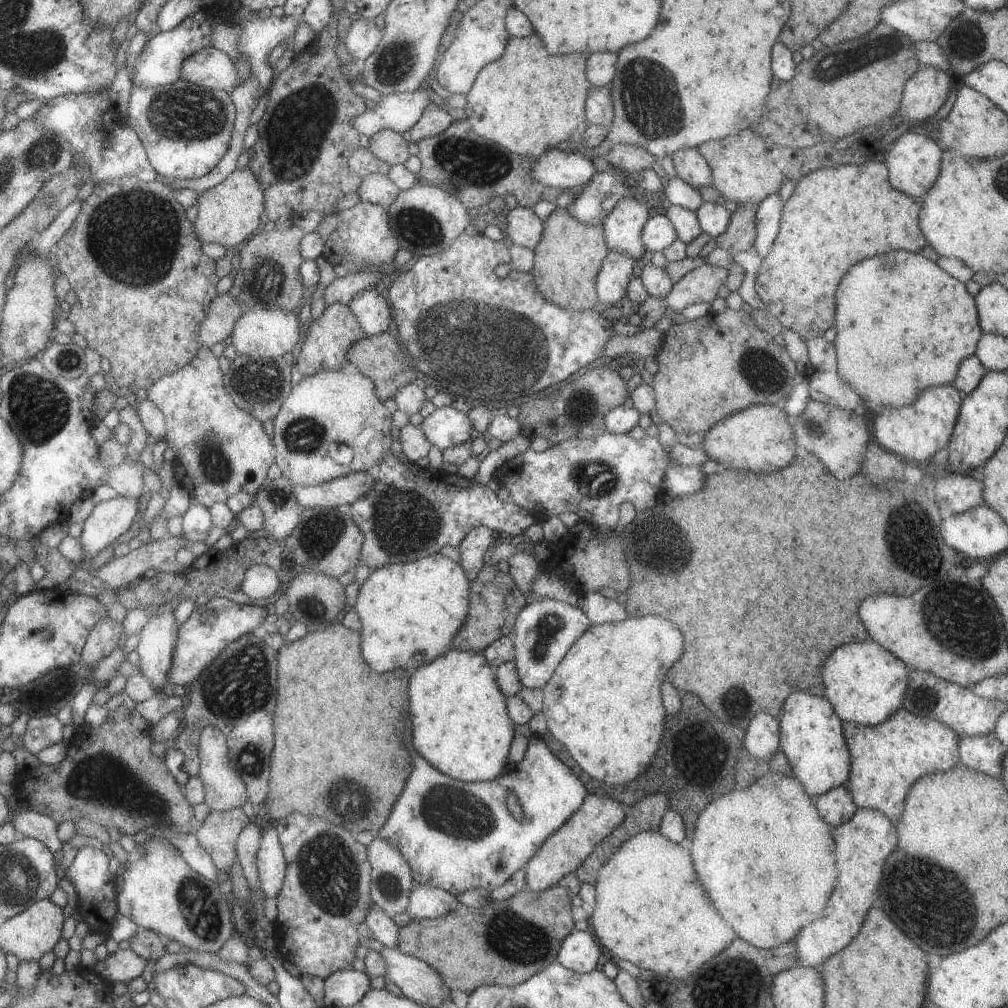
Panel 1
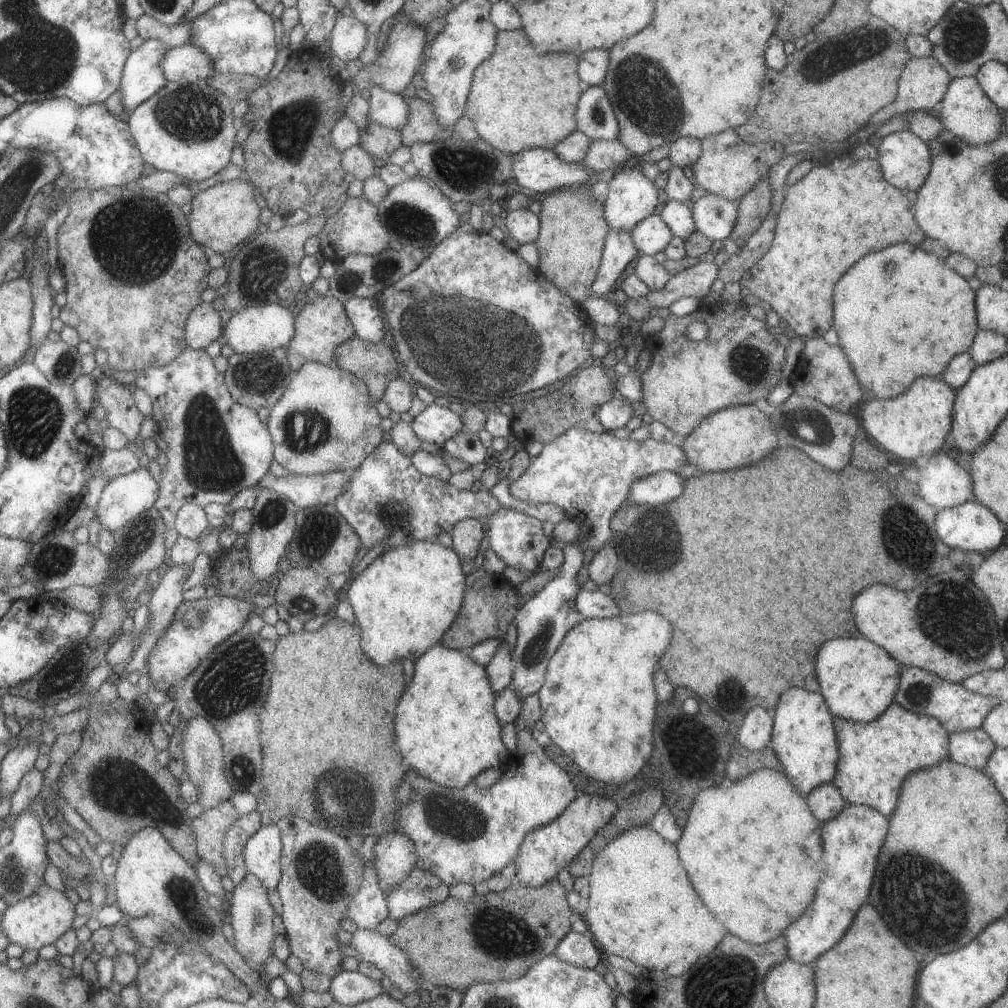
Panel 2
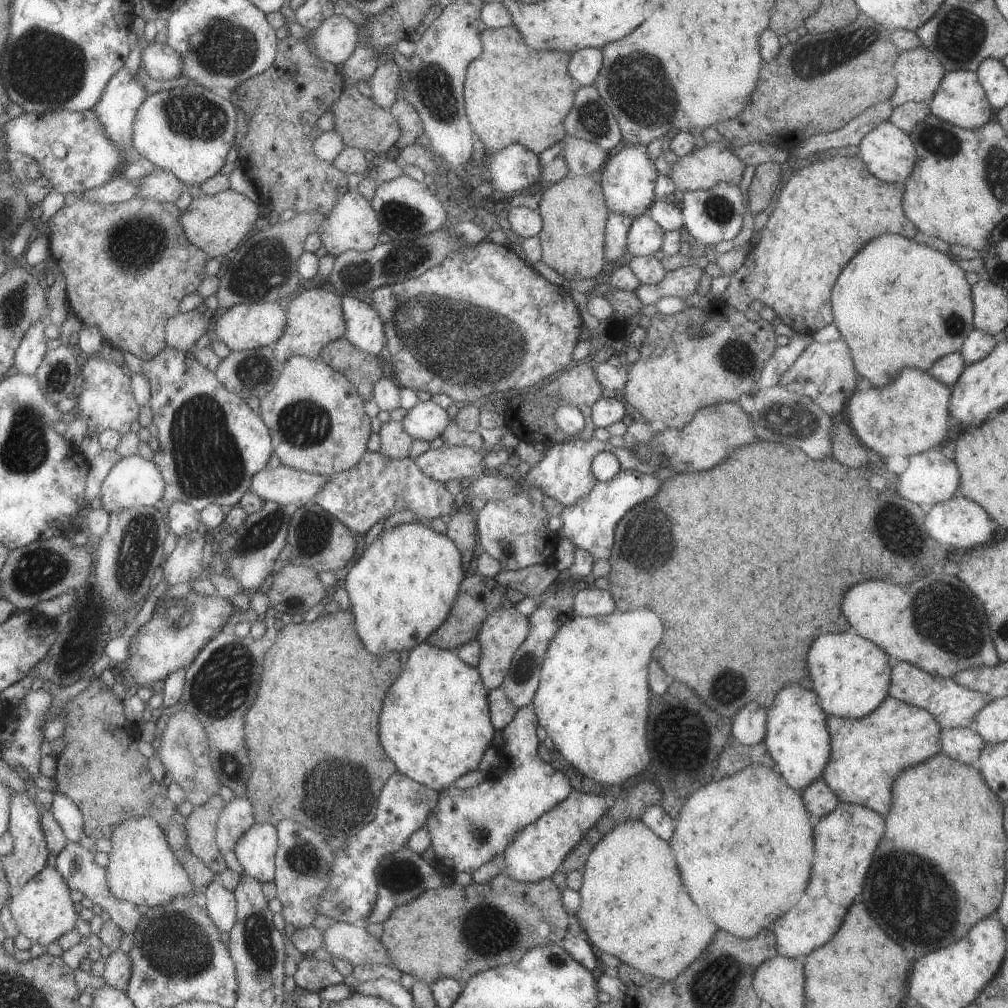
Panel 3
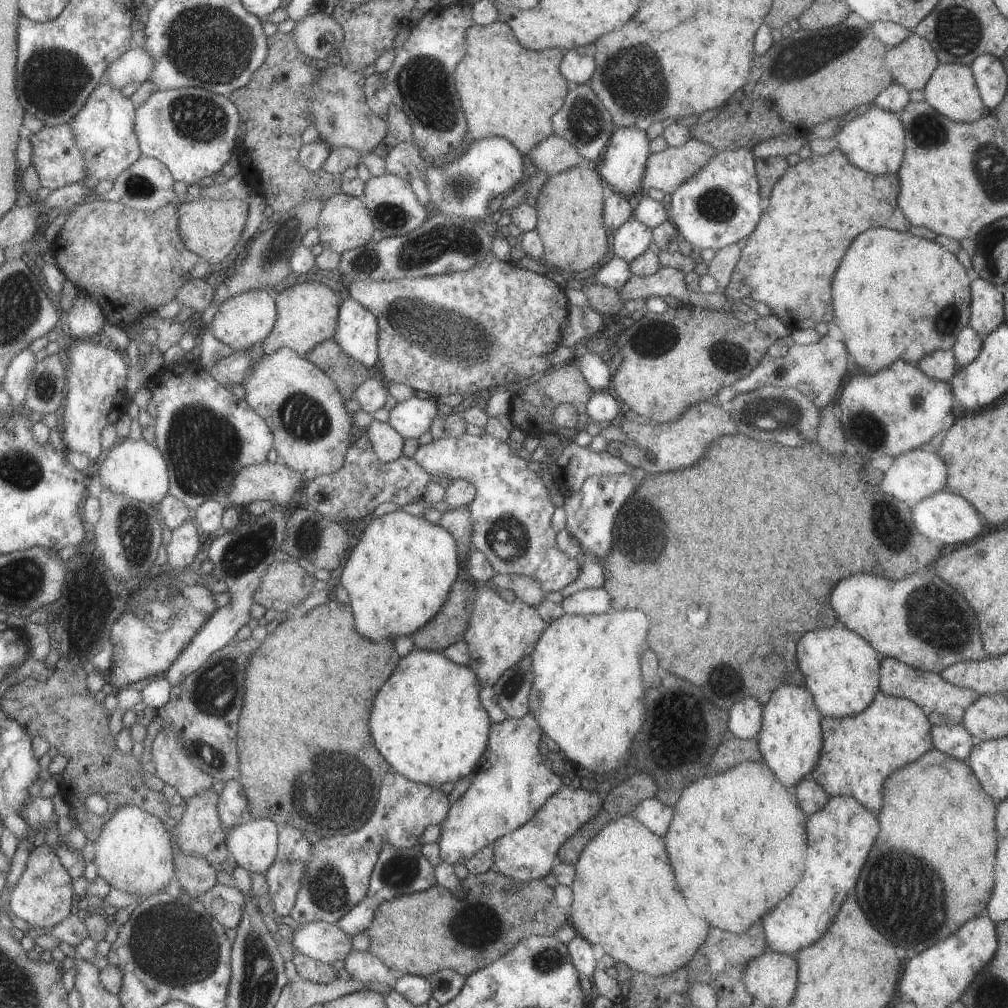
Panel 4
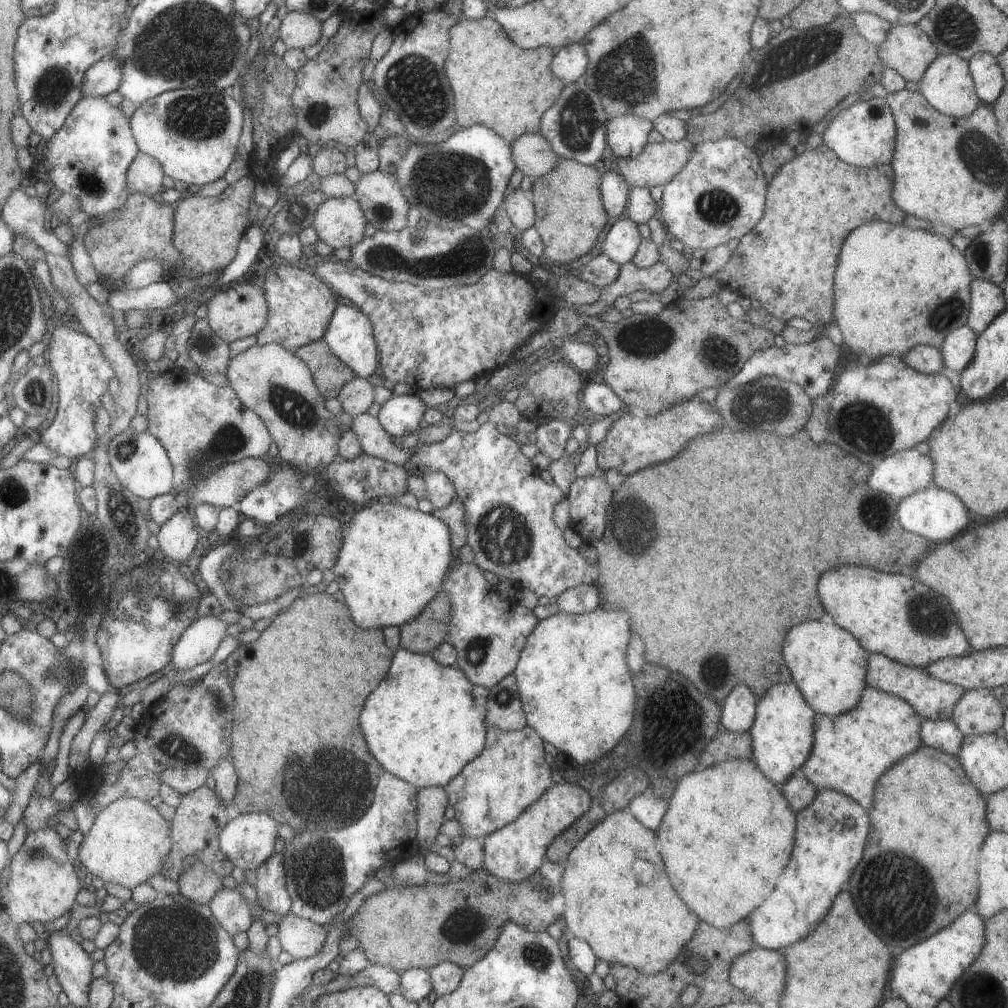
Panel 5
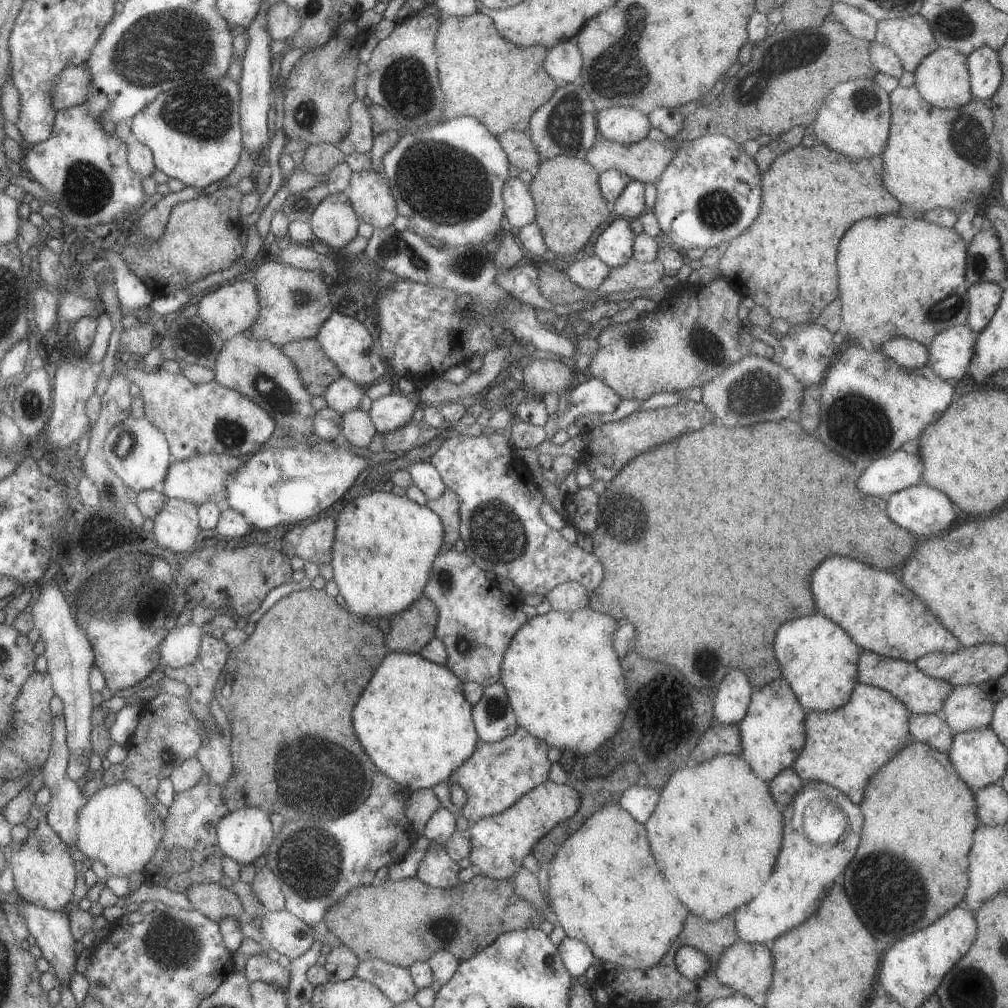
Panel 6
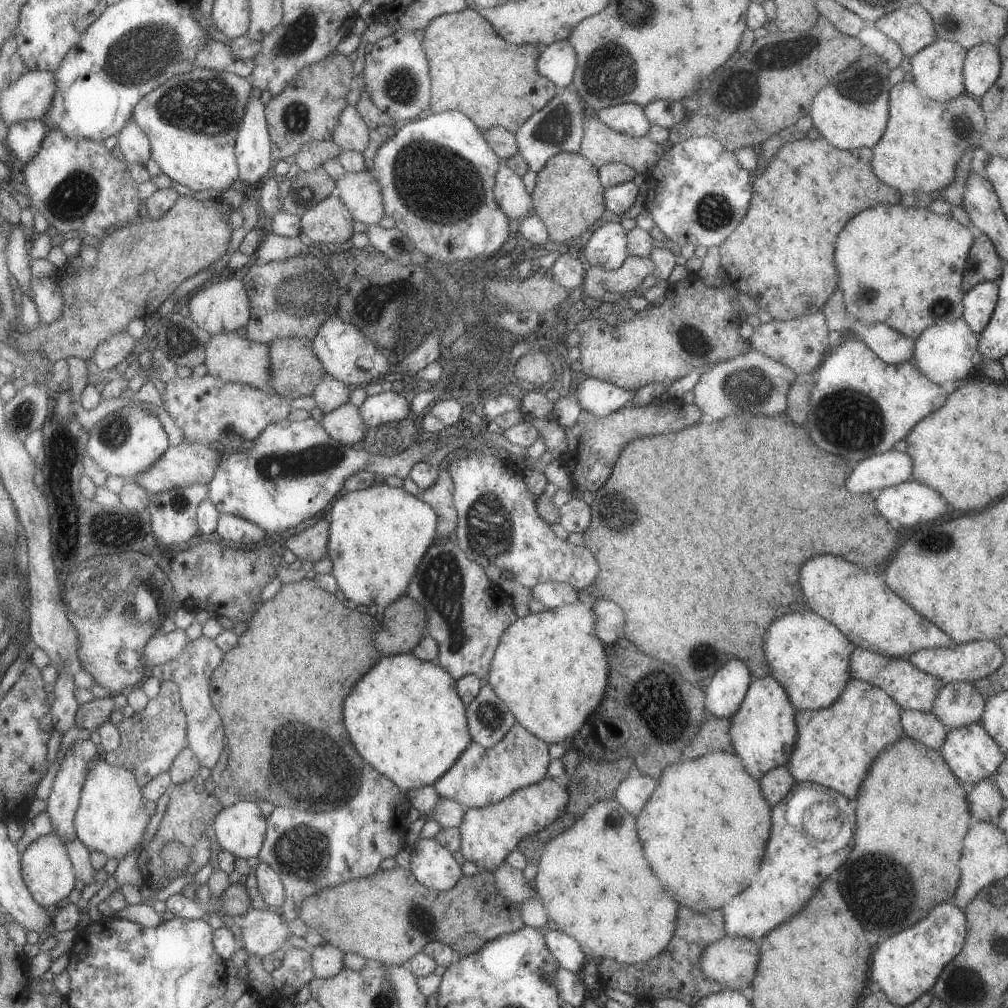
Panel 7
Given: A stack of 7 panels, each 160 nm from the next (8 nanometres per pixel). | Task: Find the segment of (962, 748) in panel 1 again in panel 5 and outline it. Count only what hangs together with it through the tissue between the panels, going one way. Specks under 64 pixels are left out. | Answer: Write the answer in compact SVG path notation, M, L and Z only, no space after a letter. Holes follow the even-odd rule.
M922 718L920 737L922 745L957 757L964 736L951 718L942 721Z

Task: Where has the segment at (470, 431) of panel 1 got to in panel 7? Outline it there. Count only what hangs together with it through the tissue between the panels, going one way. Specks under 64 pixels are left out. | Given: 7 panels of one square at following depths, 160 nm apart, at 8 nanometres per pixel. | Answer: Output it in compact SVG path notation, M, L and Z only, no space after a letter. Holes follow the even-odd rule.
M392 390L368 396L358 411L366 427L396 424L405 417L412 416L410 402Z

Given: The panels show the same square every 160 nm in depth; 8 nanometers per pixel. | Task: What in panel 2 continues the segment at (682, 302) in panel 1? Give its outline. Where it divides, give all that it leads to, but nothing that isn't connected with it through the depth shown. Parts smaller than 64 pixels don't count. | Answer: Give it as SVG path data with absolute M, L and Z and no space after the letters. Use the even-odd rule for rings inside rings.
M701 261L670 276L661 290L649 291L645 298L654 310L668 308L681 297L693 297L703 302L715 278L718 278L718 265L713 261Z

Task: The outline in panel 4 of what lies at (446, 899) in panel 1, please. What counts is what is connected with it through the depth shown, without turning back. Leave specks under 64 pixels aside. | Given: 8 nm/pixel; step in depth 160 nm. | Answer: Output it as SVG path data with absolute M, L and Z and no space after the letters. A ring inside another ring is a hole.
M383 841L380 844L378 857L370 874L365 896L355 906L352 906L352 909L335 924L350 937L368 929L372 923L376 908L383 901L408 895L409 893L424 891L435 885L433 869L427 858L418 849L396 849L387 841Z

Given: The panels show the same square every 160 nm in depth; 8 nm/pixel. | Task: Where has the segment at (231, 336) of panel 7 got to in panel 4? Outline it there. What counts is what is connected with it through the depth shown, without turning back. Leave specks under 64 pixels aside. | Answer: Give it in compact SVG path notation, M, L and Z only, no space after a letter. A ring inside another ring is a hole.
M281 347L273 354L265 355L256 361L241 386L245 390L244 401L249 408L263 419L272 434L272 448L278 460L291 470L301 473L305 481L322 474L337 472L344 463L347 449L361 436L361 427L353 423L353 414L345 410L344 398L336 384L318 369L305 356L294 353L289 347Z

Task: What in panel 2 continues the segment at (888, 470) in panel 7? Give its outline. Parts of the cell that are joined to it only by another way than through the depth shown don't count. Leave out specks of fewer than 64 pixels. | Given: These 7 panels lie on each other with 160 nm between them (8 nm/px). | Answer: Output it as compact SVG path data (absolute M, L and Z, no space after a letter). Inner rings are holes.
M938 451L931 454L919 460L915 467L919 473L917 484L920 498L937 511L974 500L970 474L959 466L955 459L949 458L946 453Z

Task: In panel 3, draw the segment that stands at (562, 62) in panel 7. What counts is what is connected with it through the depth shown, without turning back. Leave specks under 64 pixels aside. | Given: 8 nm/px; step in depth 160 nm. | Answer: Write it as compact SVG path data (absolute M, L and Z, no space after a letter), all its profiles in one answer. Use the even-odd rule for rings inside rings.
M587 47L571 54L567 72L578 86L592 85L601 69L602 52L599 48Z

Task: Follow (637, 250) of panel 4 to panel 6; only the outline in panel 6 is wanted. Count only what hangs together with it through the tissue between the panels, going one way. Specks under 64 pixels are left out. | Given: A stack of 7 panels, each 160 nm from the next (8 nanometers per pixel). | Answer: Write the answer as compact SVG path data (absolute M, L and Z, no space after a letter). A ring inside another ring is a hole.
M619 217L610 222L608 226L596 238L591 245L597 258L601 259L608 267L623 266L632 257L632 246L634 243L634 233L629 227L630 220Z

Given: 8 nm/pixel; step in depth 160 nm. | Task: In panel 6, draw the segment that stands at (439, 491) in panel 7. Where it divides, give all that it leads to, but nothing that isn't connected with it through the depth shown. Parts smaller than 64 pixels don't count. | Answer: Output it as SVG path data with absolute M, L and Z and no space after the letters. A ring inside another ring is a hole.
M446 488L439 498L428 500L425 506L441 519L444 546L453 546L454 542L460 538L458 496L451 489Z

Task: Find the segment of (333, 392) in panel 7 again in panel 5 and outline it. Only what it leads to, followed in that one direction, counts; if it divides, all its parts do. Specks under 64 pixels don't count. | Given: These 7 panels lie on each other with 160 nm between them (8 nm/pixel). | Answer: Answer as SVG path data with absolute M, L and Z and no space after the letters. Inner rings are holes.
M355 377L346 382L336 396L343 412L352 417L367 413L367 408L373 402L373 387L363 377Z

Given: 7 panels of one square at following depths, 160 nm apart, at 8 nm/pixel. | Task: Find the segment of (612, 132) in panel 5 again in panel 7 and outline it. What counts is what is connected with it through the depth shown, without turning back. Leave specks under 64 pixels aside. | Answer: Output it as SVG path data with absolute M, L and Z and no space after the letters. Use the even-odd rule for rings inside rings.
M633 103L605 107L594 115L611 130L628 137L645 137L650 127L642 106Z

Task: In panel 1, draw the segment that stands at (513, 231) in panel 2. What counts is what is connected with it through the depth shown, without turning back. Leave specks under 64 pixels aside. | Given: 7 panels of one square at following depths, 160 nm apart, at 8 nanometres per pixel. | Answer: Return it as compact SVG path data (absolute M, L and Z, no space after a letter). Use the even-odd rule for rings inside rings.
M515 207L506 215L506 233L513 245L534 250L542 235L543 222L531 211L523 207Z

